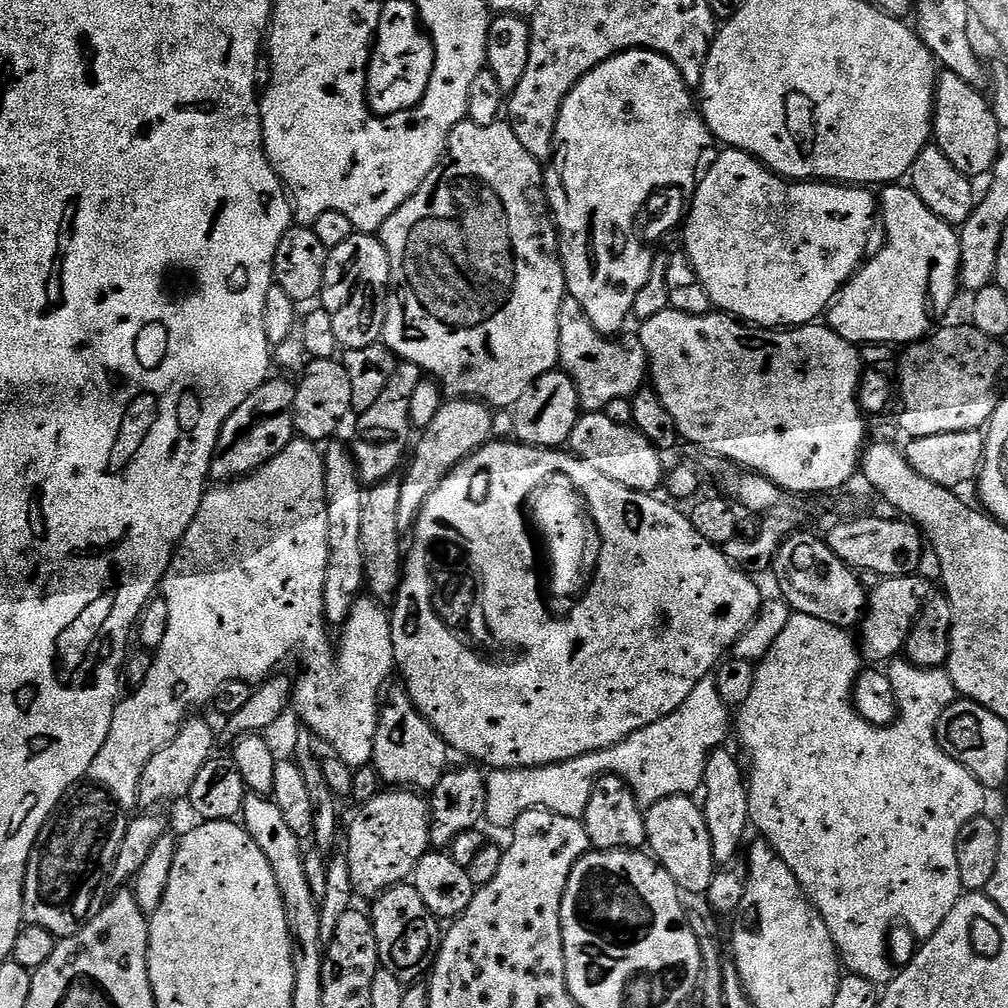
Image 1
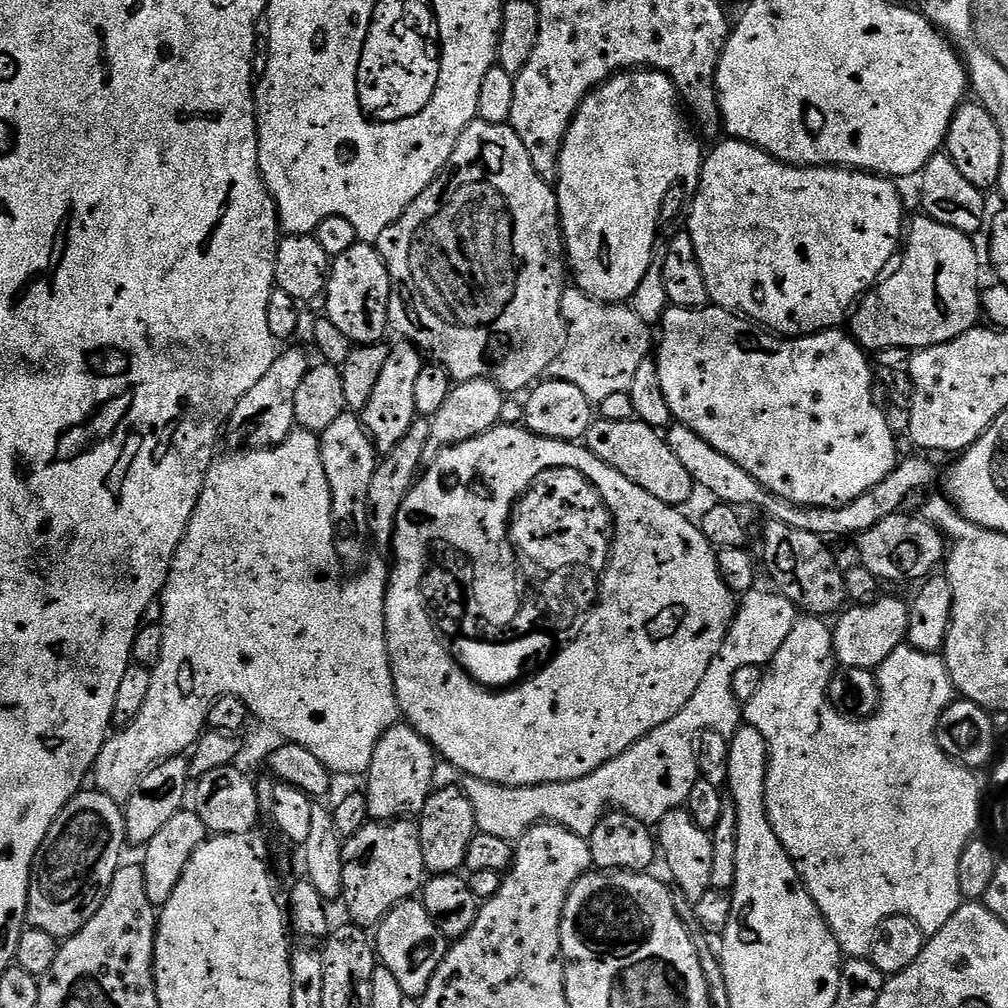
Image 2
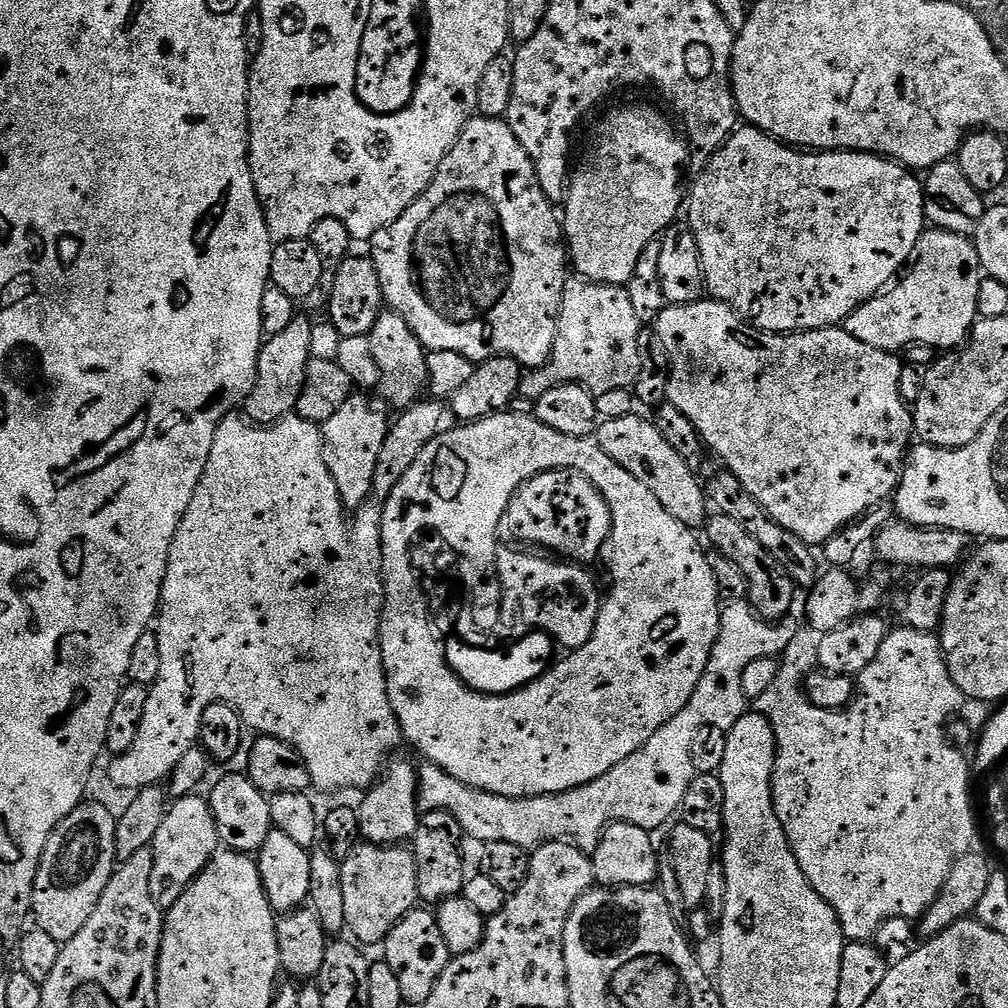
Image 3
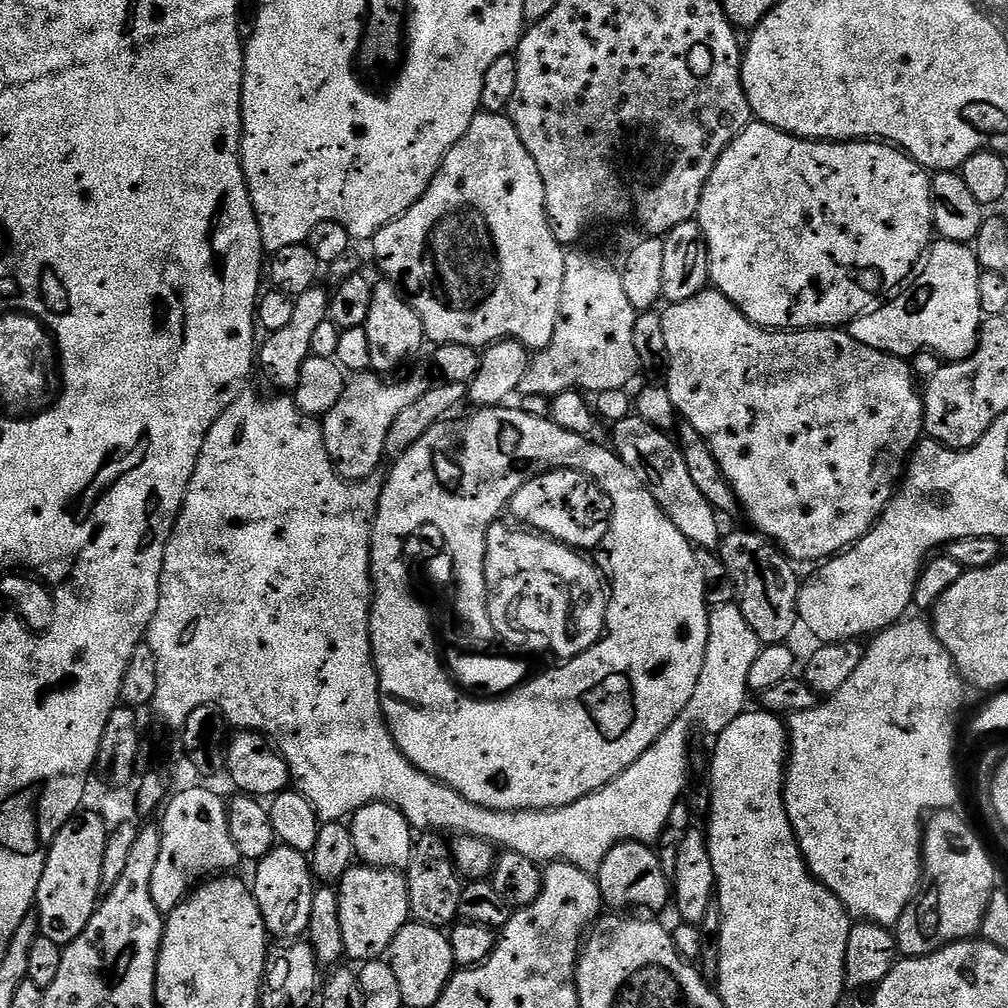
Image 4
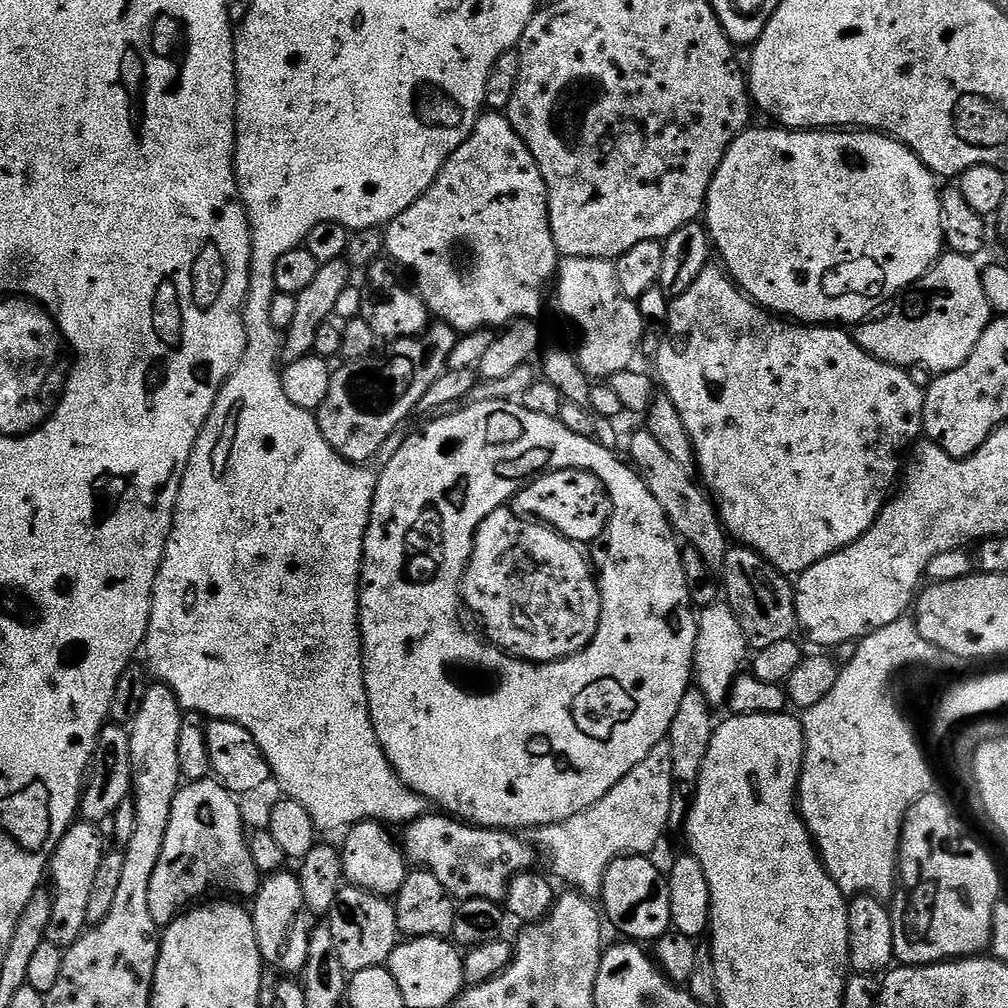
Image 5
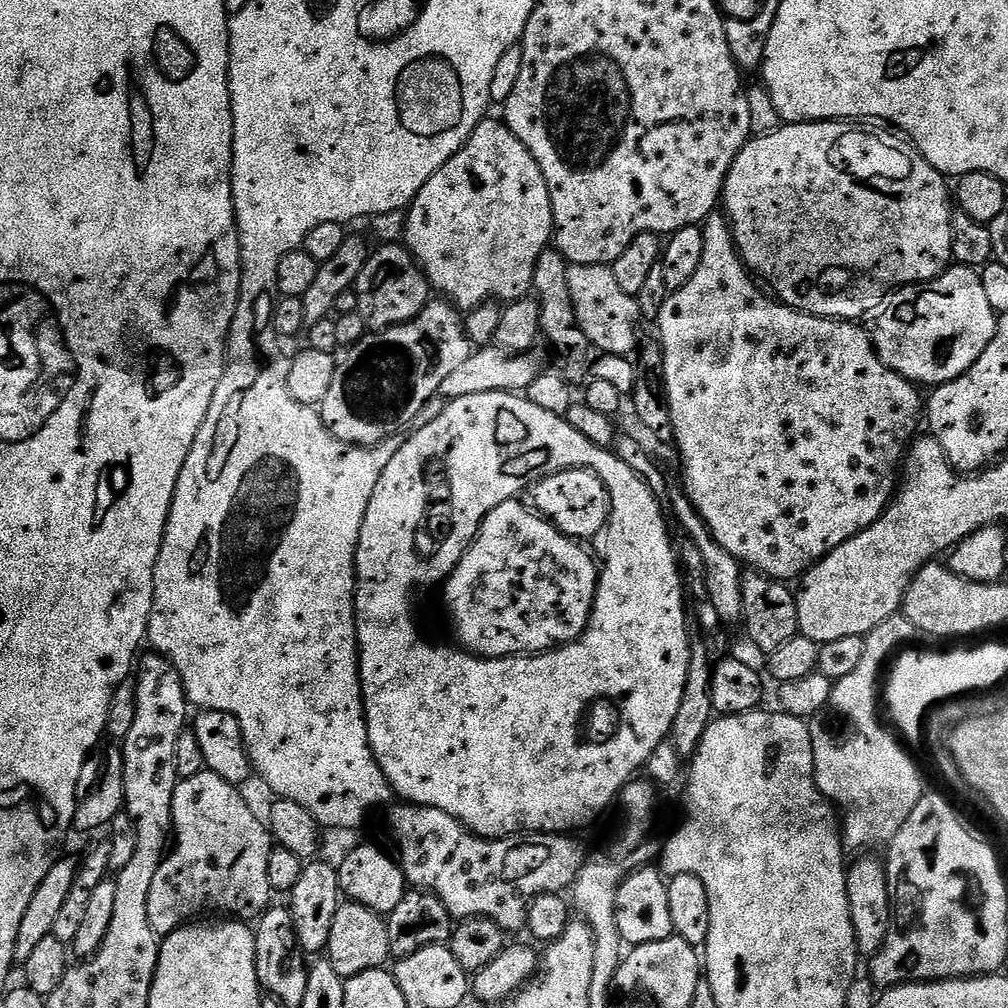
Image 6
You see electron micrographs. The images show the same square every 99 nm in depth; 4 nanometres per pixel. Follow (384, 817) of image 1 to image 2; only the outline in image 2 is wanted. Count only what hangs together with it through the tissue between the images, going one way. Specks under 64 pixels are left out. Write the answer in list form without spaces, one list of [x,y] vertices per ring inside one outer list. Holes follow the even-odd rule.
[[[415,819],[369,822],[358,834],[343,841],[342,904],[348,907],[347,919],[365,930],[372,930],[403,900],[413,899],[426,879],[420,825]]]

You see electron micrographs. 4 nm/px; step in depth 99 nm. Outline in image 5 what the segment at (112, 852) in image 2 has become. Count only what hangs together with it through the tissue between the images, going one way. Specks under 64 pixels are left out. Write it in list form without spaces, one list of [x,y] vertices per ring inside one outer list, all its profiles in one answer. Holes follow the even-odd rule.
[[[76,822],[69,828],[67,834],[62,837],[60,845],[56,847],[56,852],[52,856],[50,861],[52,917],[50,918],[50,926],[46,926],[44,938],[54,946],[61,948],[61,950],[67,950],[79,936],[84,935],[89,927],[86,918],[86,906],[90,903],[90,889],[92,889],[96,875],[94,865],[102,862],[105,851],[106,844],[100,835],[99,827],[92,822]],[[64,856],[68,856],[68,860],[72,864],[80,864],[85,860],[88,867],[85,868],[85,872],[80,868],[68,868],[64,872]],[[64,888],[68,892],[64,892]]]

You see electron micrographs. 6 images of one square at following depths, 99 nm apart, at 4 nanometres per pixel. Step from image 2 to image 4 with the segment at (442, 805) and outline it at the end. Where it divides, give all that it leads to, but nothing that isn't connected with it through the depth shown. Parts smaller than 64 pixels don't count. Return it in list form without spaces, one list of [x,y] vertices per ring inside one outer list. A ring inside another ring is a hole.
[[[424,834],[415,841],[412,860],[408,863],[408,893],[410,894],[411,919],[431,928],[447,929],[457,923],[460,914],[462,880],[452,861],[449,841],[440,834]],[[444,840],[445,841],[444,841]],[[448,924],[448,925],[447,925]]]

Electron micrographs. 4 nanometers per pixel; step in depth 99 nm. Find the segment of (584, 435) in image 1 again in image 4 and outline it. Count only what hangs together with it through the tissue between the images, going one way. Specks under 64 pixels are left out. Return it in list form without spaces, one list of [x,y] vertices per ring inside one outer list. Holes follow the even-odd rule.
[[[635,414],[611,425],[610,431],[610,444],[616,455],[622,462],[626,462],[626,466],[634,470],[634,474],[638,474],[638,482],[642,482],[642,486],[651,494],[654,502],[658,502],[666,518],[670,518],[670,522],[674,522],[674,526],[678,526],[678,530],[682,530],[684,537],[697,549],[719,549],[722,539],[721,517],[716,508],[710,506],[706,498],[702,498],[698,485],[690,478],[686,458],[682,458],[679,443],[669,433],[654,427]]]

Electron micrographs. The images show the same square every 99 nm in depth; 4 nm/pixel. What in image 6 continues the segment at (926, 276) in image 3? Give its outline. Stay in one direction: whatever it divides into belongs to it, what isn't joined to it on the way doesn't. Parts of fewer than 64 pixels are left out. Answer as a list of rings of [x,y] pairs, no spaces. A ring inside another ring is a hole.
[[[963,266],[949,267],[947,272],[936,276],[932,280],[925,280],[922,284],[909,284],[903,288],[897,288],[886,303],[875,313],[872,325],[867,325],[866,331],[872,346],[876,349],[882,363],[890,369],[911,380],[917,386],[939,386],[957,380],[990,346],[990,342],[996,333],[998,313],[992,309],[989,300],[980,281],[977,269]]]

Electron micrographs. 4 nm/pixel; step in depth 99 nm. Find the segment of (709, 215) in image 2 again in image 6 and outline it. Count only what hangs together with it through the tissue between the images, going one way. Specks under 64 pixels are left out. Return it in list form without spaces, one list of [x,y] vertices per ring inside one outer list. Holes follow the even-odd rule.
[[[822,120],[811,124],[784,124],[779,127],[773,132],[766,133],[765,136],[753,135],[747,146],[738,154],[738,158],[734,158],[734,166],[730,166],[730,174],[724,183],[722,208],[728,217],[728,226],[732,229],[732,240],[740,252],[741,260],[744,261],[749,273],[759,277],[775,293],[780,303],[789,304],[799,312],[809,312],[811,316],[856,322],[861,319],[859,316],[864,316],[867,312],[875,313],[897,288],[903,288],[909,284],[922,284],[925,280],[932,280],[948,271],[953,263],[954,204],[950,199],[950,184],[941,172],[934,170],[934,166],[926,162],[926,158],[922,158],[919,150],[912,147],[903,135],[892,130],[875,132],[872,129],[875,127],[839,120]]]

